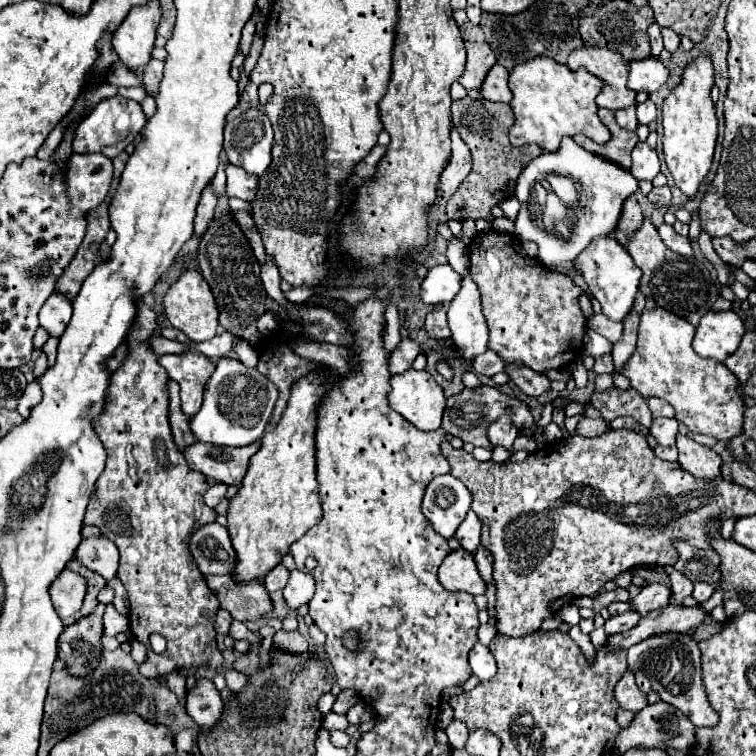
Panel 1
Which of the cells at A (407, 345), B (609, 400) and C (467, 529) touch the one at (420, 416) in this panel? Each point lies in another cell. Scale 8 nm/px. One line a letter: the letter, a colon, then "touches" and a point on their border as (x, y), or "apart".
A: touches (401, 372)
B: apart
C: apart

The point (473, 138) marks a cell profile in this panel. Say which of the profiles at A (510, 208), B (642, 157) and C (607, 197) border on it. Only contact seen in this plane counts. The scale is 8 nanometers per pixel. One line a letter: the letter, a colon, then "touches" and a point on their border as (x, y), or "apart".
A: touches (506, 198)
B: apart
C: touches (521, 172)

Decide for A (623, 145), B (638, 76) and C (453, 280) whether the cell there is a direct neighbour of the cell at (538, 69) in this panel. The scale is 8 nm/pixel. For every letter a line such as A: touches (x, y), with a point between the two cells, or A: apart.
A: touches (592, 139)
B: apart
C: apart

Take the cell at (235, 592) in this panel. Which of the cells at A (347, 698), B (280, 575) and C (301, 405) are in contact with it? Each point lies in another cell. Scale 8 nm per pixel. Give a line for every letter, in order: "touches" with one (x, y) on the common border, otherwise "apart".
A: apart
B: touches (264, 587)
C: touches (244, 583)

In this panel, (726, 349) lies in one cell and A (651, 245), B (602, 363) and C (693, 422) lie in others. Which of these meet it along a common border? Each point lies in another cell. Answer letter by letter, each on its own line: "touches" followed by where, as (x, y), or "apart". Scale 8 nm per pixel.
A: touches (701, 317)
B: apart
C: touches (699, 354)

